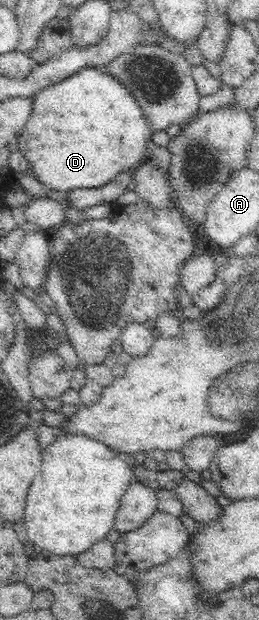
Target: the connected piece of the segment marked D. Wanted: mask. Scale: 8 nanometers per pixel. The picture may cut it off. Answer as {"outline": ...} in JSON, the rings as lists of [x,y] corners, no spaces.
{"outline":[[[85,67],[73,75],[32,95],[30,118],[20,131],[18,150],[30,164],[30,173],[50,190],[67,191],[103,187],[121,172],[132,170],[146,156],[147,142],[153,131],[145,123],[135,98],[112,75],[96,67]]]}

